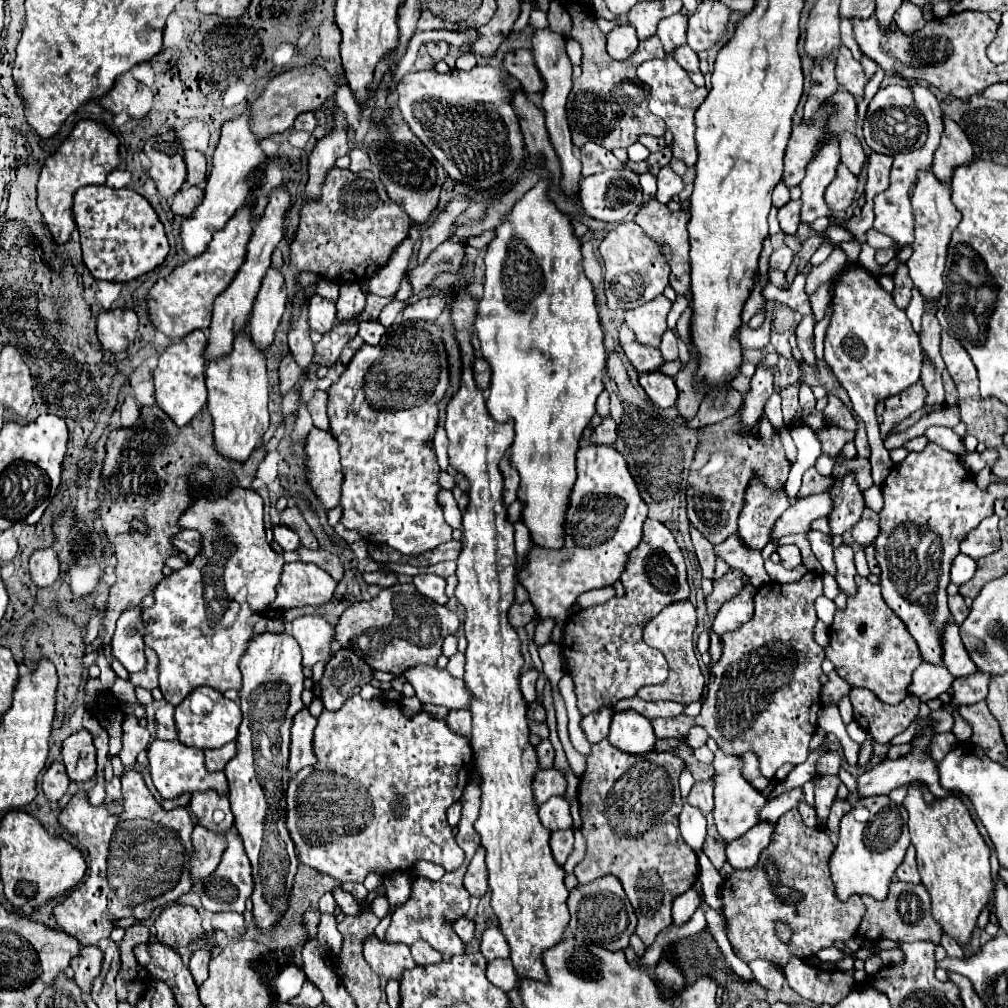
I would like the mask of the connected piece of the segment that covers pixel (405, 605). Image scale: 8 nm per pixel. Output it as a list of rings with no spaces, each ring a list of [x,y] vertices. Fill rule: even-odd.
[[[395,584],[383,588],[379,596],[369,602],[351,604],[339,618],[335,626],[335,640],[343,648],[357,650],[373,666],[373,670],[383,670],[391,674],[401,674],[417,664],[435,666],[441,656],[441,644],[449,634],[459,628],[459,618],[445,606],[435,604],[431,598],[423,596],[415,584]]]

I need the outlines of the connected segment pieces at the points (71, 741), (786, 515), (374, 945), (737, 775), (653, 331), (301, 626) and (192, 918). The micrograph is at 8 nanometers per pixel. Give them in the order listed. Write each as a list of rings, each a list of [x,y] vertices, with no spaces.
[[[79,730],[71,734],[63,742],[63,764],[67,768],[67,774],[73,782],[83,782],[91,780],[97,774],[97,760],[95,760],[95,746],[93,746],[93,736],[89,730]]]
[[[829,492],[801,498],[777,518],[777,522],[773,524],[773,528],[769,532],[769,538],[779,540],[787,534],[807,532],[811,522],[821,516],[829,516],[831,508],[833,508],[833,502],[829,502]]]
[[[375,936],[365,942],[365,960],[379,976],[387,980],[399,980],[403,970],[415,968],[415,960],[407,944],[387,944],[379,942]]]
[[[715,752],[715,762],[713,762],[713,788],[715,788],[715,808],[713,808],[713,818],[715,826],[721,834],[723,840],[731,842],[741,838],[749,828],[753,828],[759,822],[759,812],[765,806],[767,798],[763,792],[755,790],[743,776],[743,758],[741,756],[731,756],[725,752]]]
[[[661,294],[639,308],[627,310],[625,322],[635,332],[637,342],[647,344],[647,346],[659,346],[661,336],[667,330],[669,310],[671,310],[671,302]]]
[[[301,616],[291,624],[291,634],[299,642],[303,652],[303,666],[329,660],[333,626],[323,616]]]
[[[169,906],[155,920],[155,938],[157,942],[177,950],[187,946],[193,938],[201,936],[201,916],[193,906]]]

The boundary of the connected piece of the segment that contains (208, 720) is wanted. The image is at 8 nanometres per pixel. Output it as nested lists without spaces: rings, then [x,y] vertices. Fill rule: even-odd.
[[[201,686],[199,692],[207,694],[213,700],[213,710],[207,714],[193,714],[189,708],[189,698],[181,702],[181,706],[175,708],[175,720],[177,720],[177,730],[179,730],[179,742],[185,746],[195,746],[195,748],[221,748],[227,742],[233,742],[237,738],[237,728],[241,724],[241,710],[237,702],[227,700],[221,692],[209,690],[209,686]]]

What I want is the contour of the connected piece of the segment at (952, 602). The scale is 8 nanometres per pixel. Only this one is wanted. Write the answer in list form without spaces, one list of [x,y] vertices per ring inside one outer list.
[[[959,594],[949,596],[949,612],[951,612],[951,618],[953,618],[957,624],[961,624],[961,622],[967,618],[969,608],[967,608],[965,600],[963,600]]]

